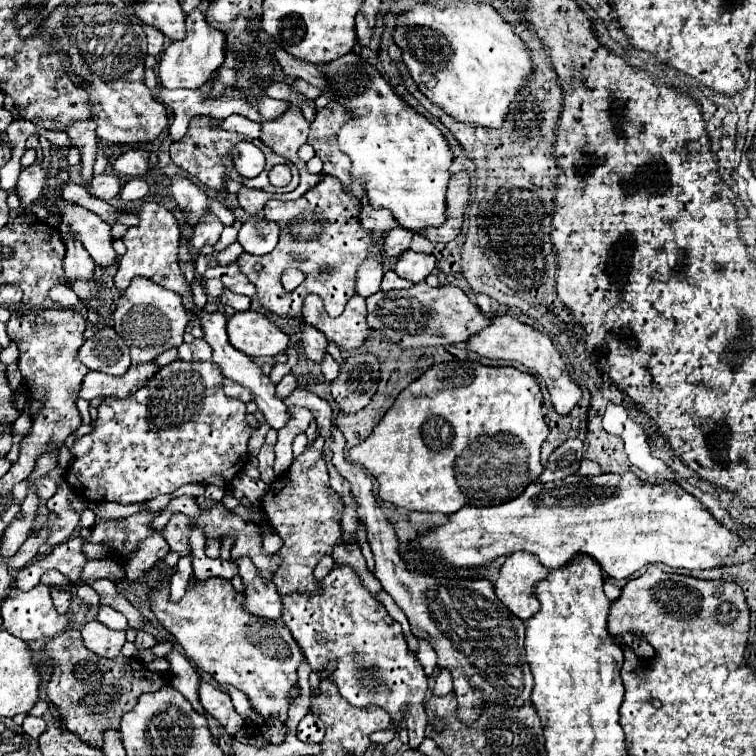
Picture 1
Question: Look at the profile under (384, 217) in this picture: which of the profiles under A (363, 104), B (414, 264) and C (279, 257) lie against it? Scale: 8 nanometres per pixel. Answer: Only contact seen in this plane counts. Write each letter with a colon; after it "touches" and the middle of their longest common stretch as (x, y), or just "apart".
A: touches (383, 207)
B: apart
C: touches (359, 218)

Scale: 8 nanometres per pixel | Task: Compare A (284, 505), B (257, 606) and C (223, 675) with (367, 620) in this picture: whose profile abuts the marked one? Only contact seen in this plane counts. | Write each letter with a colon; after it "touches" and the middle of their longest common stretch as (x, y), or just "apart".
A: touches (308, 593)
B: touches (283, 608)
C: touches (293, 638)

